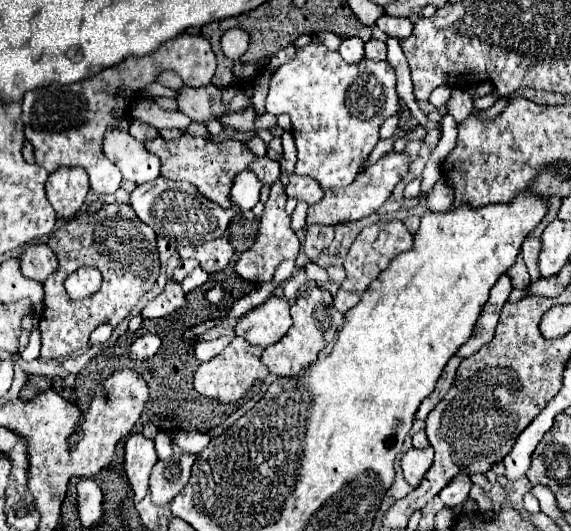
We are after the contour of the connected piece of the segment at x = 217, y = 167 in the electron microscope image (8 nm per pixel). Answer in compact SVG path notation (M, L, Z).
M180 136L176 140L154 138L154 140L148 140L148 144L144 144L144 146L148 148L148 152L156 154L162 160L162 176L164 178L186 180L186 182L194 184L206 198L220 204L222 208L230 208L228 192L232 186L232 176L236 176L236 172L252 170L264 184L274 184L276 178L280 176L278 162L270 160L268 156L264 156L264 158L254 156L252 150L248 150L248 146L238 140L226 140L220 144L212 144L210 140L204 140L204 138Z

